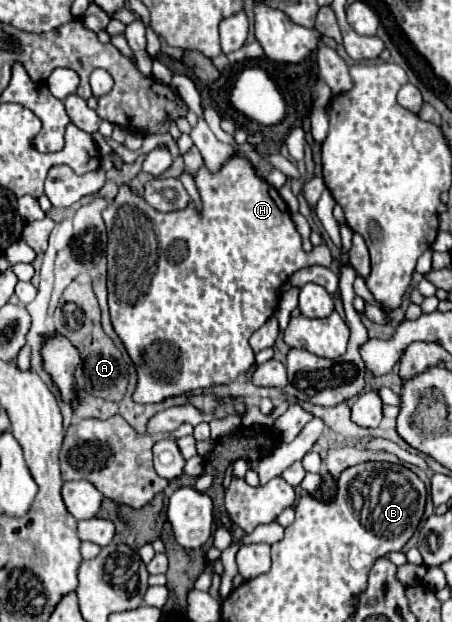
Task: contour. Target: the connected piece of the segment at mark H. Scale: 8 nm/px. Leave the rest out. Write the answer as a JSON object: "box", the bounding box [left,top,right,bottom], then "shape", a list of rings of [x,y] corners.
{"box":[103,155,331,403],"shape":[[[233,155],[217,173],[201,167],[195,185],[203,201],[201,213],[195,211],[193,203],[177,213],[157,213],[143,197],[133,195],[127,185],[119,187],[115,201],[103,211],[109,235],[109,313],[115,333],[135,363],[135,403],[161,403],[193,389],[233,383],[255,363],[249,337],[275,313],[281,285],[303,267],[331,267],[327,245],[319,245],[311,253],[303,251],[287,203],[277,189],[255,175],[247,159]]]}

